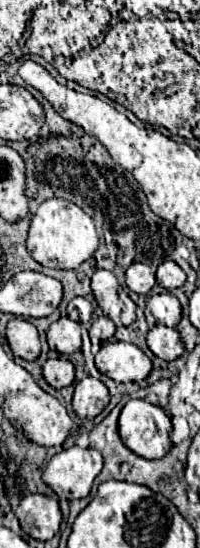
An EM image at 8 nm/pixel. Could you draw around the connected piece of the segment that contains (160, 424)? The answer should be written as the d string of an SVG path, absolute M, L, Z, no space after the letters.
M131 399L119 415L119 437L135 455L161 459L171 449L171 419L159 405Z

